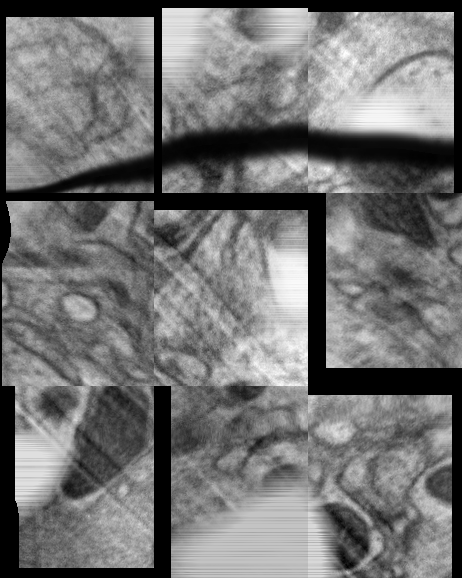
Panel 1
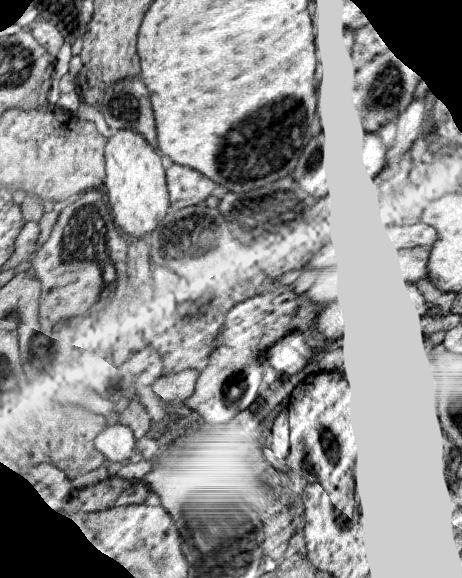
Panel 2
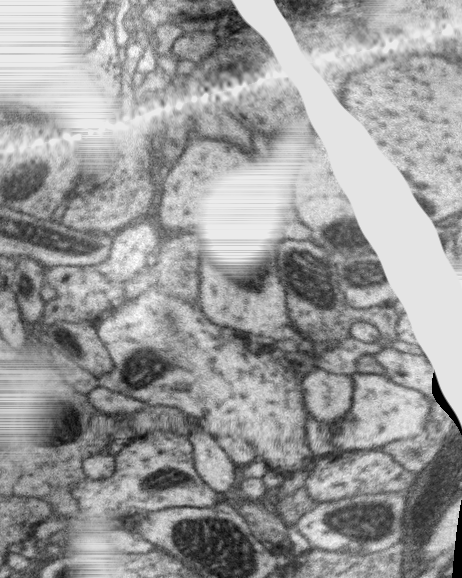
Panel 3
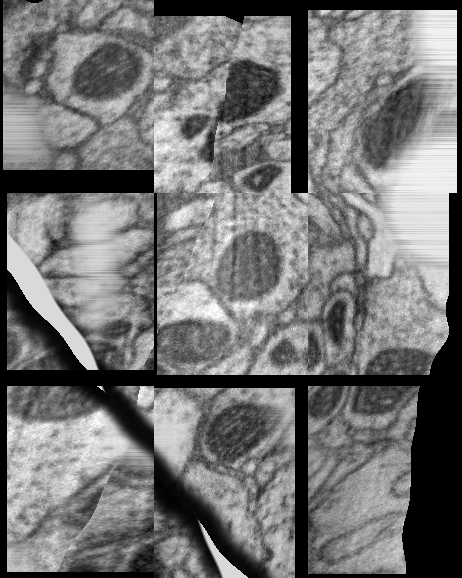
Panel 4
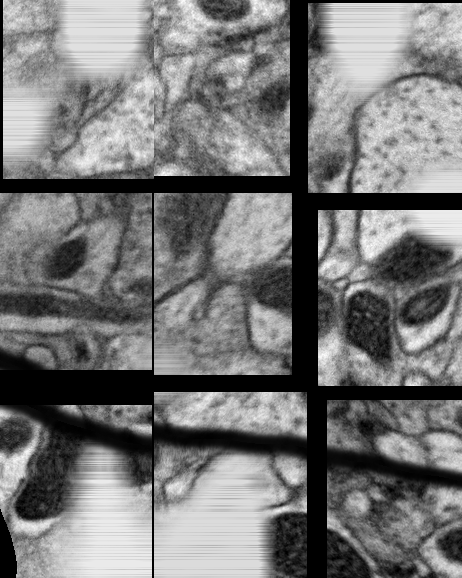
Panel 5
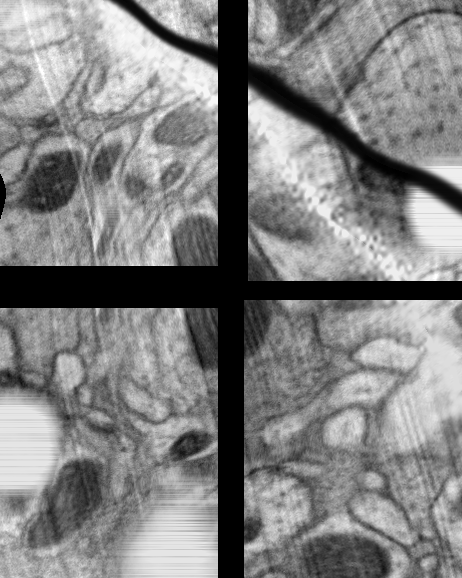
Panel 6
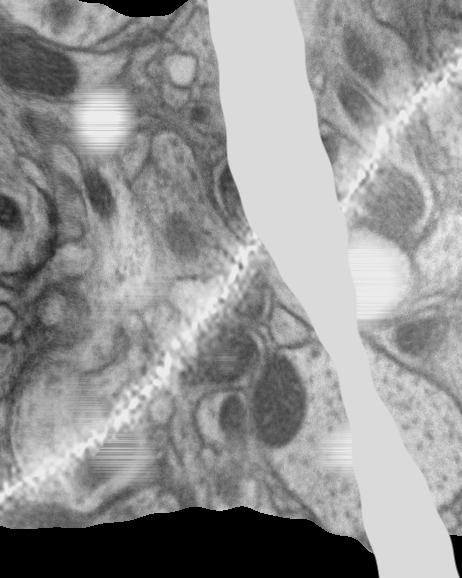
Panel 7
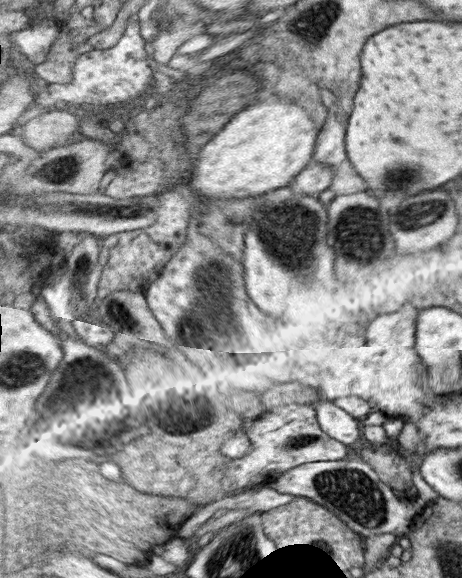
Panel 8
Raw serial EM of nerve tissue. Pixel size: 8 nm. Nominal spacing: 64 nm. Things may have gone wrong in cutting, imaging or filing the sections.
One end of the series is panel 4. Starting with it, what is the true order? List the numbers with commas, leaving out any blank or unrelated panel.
4, 6, 2, 7, 1, 5, 3, 8

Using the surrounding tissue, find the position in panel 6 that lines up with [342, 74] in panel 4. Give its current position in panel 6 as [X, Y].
[117, 553]

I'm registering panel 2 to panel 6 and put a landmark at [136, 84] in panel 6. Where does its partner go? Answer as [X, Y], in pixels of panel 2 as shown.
[7, 231]

